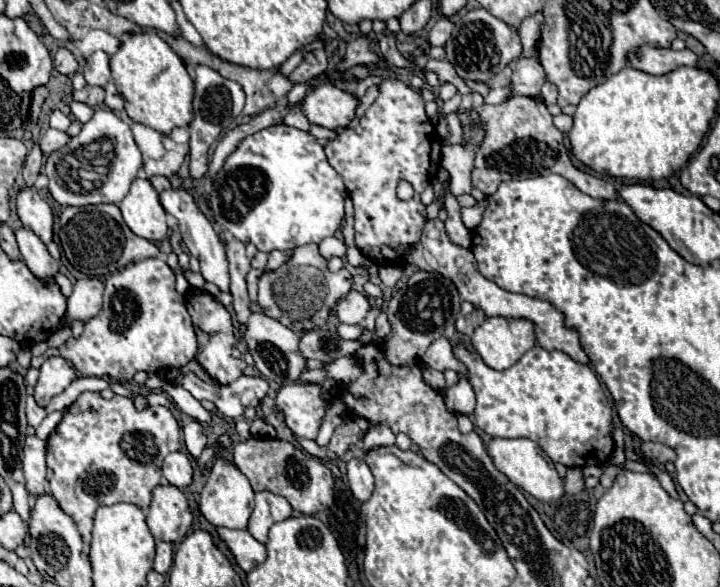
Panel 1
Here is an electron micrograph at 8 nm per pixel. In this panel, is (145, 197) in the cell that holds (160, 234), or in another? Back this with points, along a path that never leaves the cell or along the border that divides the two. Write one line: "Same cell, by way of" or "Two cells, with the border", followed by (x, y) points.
Same cell, by way of (152, 222)

